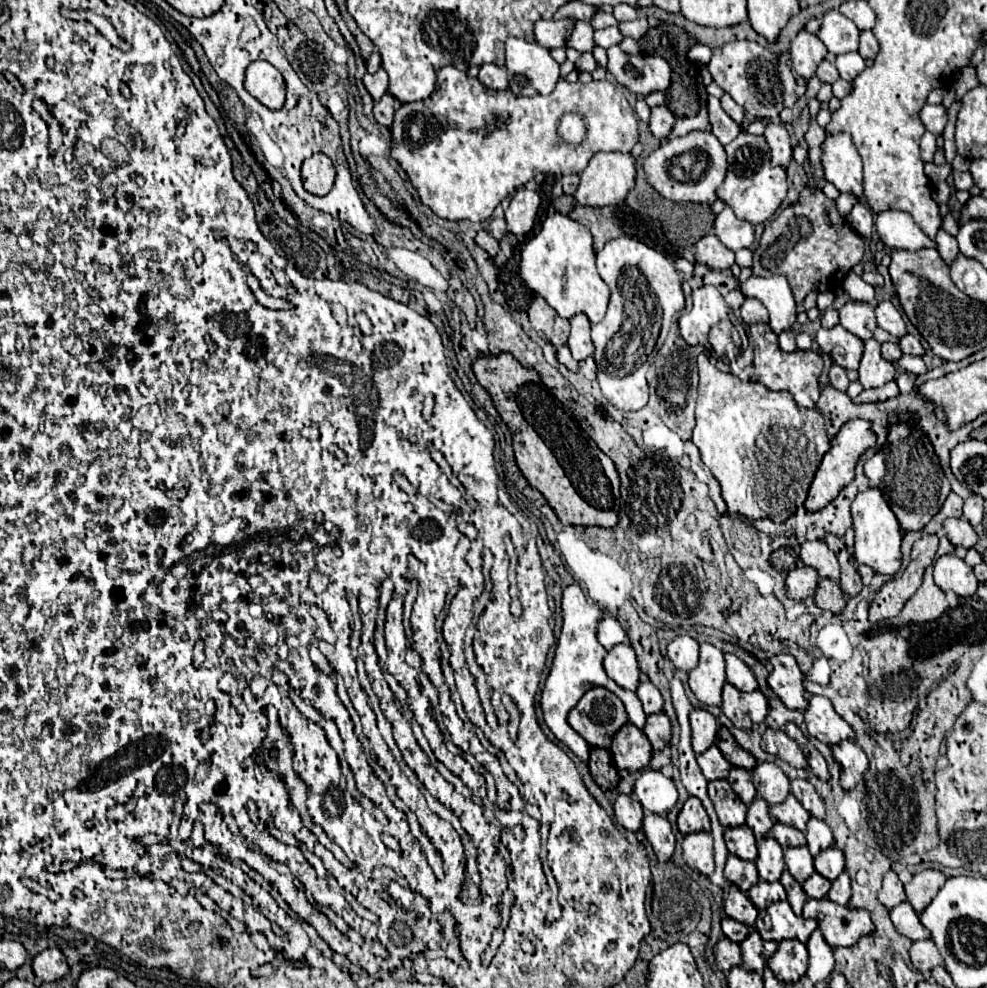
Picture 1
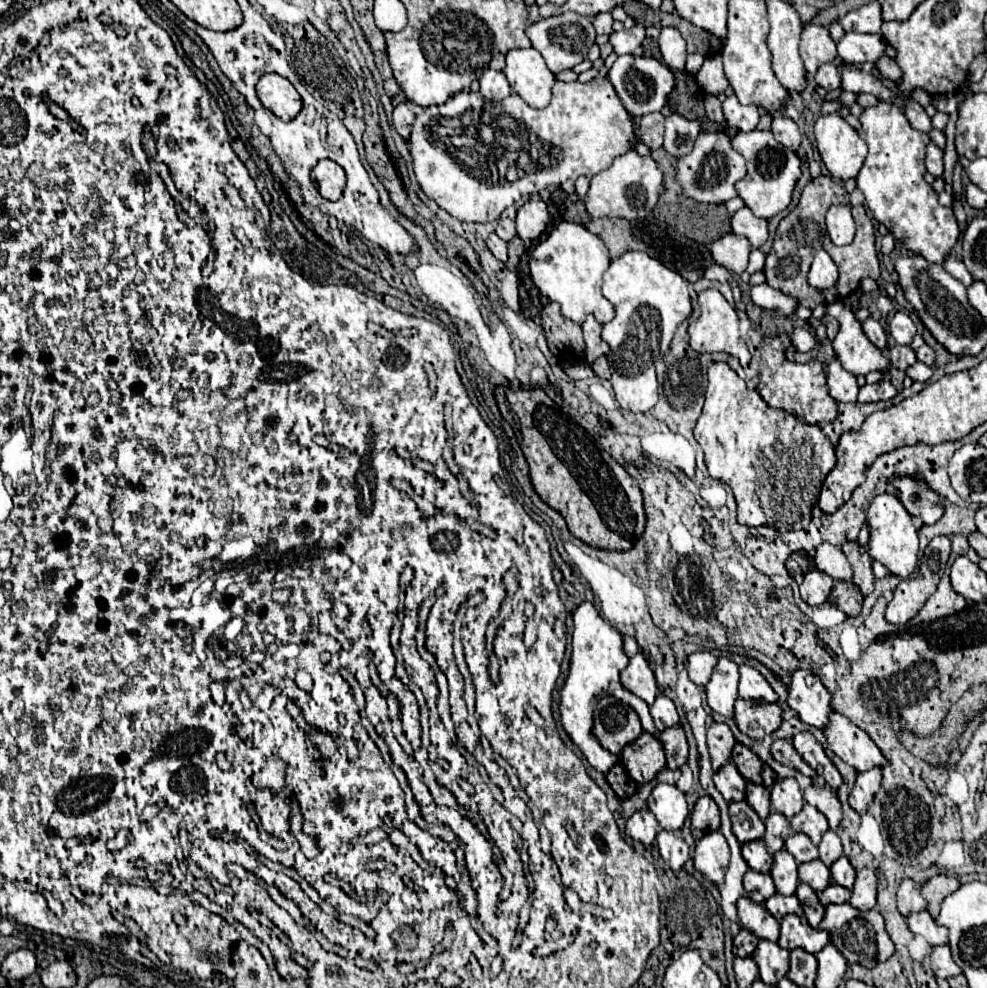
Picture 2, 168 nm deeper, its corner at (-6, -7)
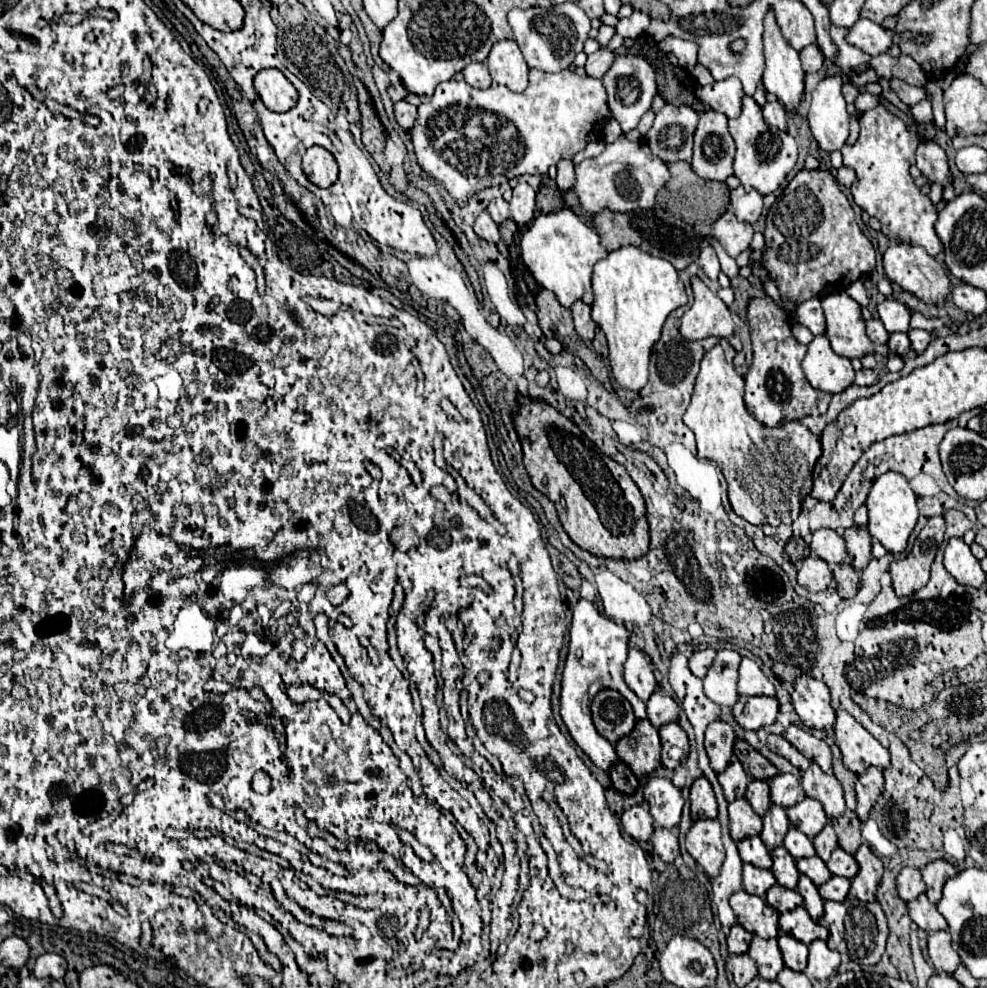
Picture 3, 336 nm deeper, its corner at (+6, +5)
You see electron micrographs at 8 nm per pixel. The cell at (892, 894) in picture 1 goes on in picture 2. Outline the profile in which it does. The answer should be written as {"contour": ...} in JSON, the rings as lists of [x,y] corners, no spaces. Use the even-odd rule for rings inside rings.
{"contour":[[[903,880],[897,890],[897,908],[903,916],[925,910],[925,900],[921,896],[921,884],[915,880]]]}

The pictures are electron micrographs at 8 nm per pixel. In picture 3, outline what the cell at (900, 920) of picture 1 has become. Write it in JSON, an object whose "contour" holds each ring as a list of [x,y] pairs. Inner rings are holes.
{"contour":[[[925,894],[917,896],[917,898],[911,900],[907,906],[909,906],[909,916],[913,918],[913,922],[915,922],[921,930],[927,930],[927,932],[947,930],[947,920],[941,916],[941,912],[937,910],[937,906],[927,900]]]}

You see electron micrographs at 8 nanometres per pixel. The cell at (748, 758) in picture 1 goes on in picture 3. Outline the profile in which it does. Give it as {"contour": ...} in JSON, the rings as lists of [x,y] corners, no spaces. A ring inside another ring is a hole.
{"contour":[[[737,740],[735,756],[745,766],[745,772],[755,780],[771,780],[773,776],[779,774],[779,770],[767,758],[763,758],[755,748],[751,748],[745,740]]]}

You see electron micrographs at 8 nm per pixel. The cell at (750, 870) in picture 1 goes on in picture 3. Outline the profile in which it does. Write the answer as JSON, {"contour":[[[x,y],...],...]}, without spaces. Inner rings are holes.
{"contour":[[[745,864],[743,866],[743,888],[749,892],[749,894],[755,894],[755,896],[765,896],[765,892],[775,884],[775,876],[771,870],[757,870],[755,866],[749,866]]]}

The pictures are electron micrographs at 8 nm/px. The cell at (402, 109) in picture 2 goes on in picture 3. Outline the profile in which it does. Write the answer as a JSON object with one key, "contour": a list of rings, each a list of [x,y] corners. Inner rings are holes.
{"contour":[[[397,102],[395,104],[395,118],[401,128],[411,130],[415,124],[415,118],[417,118],[417,106],[413,106],[409,102]]]}

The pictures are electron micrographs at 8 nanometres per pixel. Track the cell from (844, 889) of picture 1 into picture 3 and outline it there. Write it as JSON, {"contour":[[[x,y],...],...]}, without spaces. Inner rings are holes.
{"contour":[[[863,844],[857,854],[855,854],[861,870],[857,874],[857,878],[851,880],[851,892],[849,896],[861,900],[861,902],[875,902],[875,892],[877,892],[877,886],[881,884],[881,878],[883,878],[883,862],[879,856],[873,854],[873,850]]]}

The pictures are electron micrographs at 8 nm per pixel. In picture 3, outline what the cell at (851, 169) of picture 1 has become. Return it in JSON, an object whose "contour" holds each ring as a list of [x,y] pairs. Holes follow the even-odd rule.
{"contour":[[[827,76],[813,90],[809,126],[825,152],[841,150],[849,136],[849,114],[841,94],[843,84],[841,76]]]}

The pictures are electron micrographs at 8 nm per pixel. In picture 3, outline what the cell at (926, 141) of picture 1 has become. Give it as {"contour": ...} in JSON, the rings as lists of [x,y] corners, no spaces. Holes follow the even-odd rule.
{"contour":[[[929,140],[929,142],[921,144],[915,152],[915,158],[917,158],[917,168],[927,178],[929,184],[939,182],[941,186],[947,186],[951,182],[947,154],[939,148],[937,142]]]}

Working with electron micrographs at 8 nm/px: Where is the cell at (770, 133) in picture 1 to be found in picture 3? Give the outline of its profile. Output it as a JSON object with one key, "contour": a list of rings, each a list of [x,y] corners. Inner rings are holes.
{"contour":[[[767,102],[763,106],[763,116],[769,126],[777,126],[779,130],[787,128],[787,112],[779,102]]]}

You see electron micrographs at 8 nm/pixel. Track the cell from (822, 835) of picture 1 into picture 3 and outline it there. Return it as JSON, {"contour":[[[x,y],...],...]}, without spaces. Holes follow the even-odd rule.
{"contour":[[[827,824],[827,826],[813,838],[813,844],[815,844],[817,856],[819,856],[823,862],[829,862],[831,852],[837,848],[837,836],[835,836],[835,832],[833,832],[833,826]]]}

